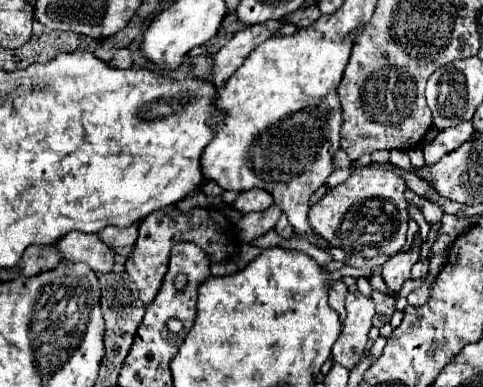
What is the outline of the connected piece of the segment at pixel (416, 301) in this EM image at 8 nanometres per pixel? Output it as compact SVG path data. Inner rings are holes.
M427 274L427 276L425 276L425 280L423 280L423 284L407 296L407 302L409 302L411 306L423 306L423 304L429 300L429 296L431 296L431 292L429 292L429 290L431 290L431 284L435 282L435 278L437 278L437 276Z

